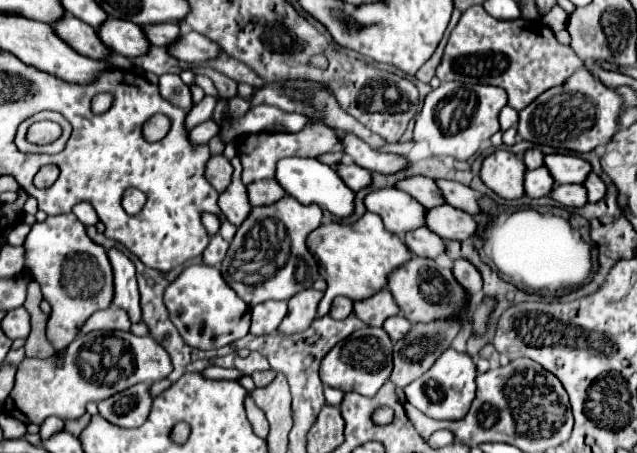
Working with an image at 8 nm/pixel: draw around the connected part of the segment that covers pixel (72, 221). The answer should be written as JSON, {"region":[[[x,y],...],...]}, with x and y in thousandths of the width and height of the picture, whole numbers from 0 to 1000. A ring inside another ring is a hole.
{"region":[[[118,470],[86,475],[74,479],[68,492],[55,492],[36,545],[42,554],[39,594],[52,603],[55,620],[64,629],[68,656],[83,682],[74,709],[74,748],[89,775],[96,775],[121,744],[124,722],[143,691],[174,673],[177,603],[168,558],[137,523],[133,497]]]}

